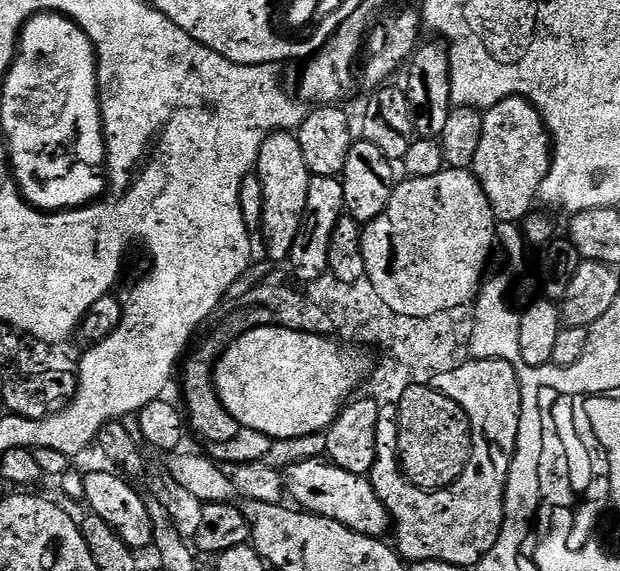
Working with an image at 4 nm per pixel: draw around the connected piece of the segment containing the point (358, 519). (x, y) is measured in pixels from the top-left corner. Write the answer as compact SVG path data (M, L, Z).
M323 458L304 460L286 471L286 491L292 494L291 502L299 510L320 515L323 519L338 521L351 531L369 535L372 539L387 536L390 531L390 516L386 505L378 499L371 481L363 475L355 475Z

